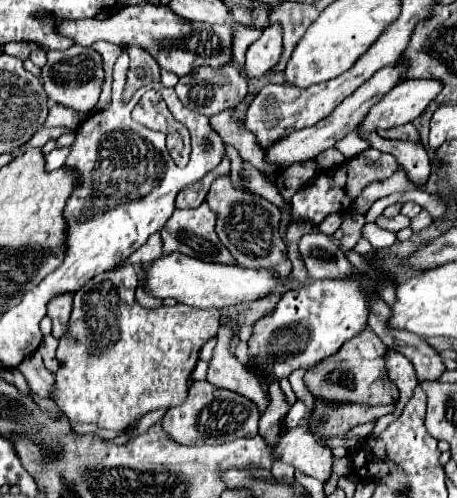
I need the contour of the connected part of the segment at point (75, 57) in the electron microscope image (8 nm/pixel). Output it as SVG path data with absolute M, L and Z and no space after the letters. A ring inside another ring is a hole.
M78 44L74 48L68 48L68 50L50 50L48 62L42 68L40 78L42 78L44 90L46 90L50 100L54 100L62 106L68 106L72 110L90 114L98 104L100 88L102 88L102 80L104 80L102 58L92 48L84 48Z

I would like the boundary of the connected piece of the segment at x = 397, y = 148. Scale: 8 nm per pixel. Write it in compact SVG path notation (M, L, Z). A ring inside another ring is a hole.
M378 134L374 136L364 136L366 140L372 142L372 148L392 154L396 158L396 162L400 164L400 168L406 172L406 176L410 176L408 180L422 188L428 178L430 178L430 160L428 154L424 150L422 144L408 144L408 142L398 142L398 140L386 140L380 138Z

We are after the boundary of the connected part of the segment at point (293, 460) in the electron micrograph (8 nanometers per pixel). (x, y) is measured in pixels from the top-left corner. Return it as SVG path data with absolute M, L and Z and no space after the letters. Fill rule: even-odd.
M302 426L286 430L276 448L276 454L280 456L282 462L292 464L294 468L306 472L308 476L314 476L318 480L328 480L332 474L330 448L320 446L308 434L310 432L306 432L306 428Z

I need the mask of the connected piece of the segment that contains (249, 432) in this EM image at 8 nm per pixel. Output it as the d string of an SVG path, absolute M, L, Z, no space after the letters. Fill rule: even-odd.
M206 380L194 382L194 386L188 392L188 400L184 400L180 406L174 406L166 412L162 418L162 426L174 440L178 440L184 446L196 446L196 444L222 444L232 442L236 438L252 438L258 432L258 408L250 404L244 396L238 396L236 392L218 390Z

